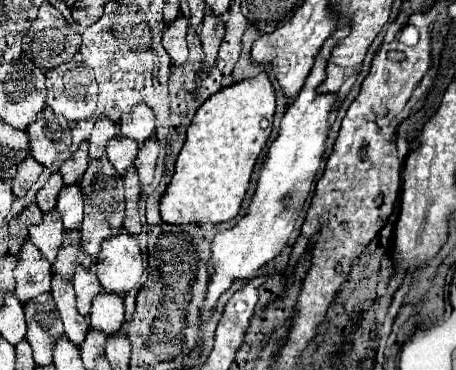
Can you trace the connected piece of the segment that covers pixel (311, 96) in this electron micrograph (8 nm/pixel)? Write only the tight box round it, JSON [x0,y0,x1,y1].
[201,22,349,322]

